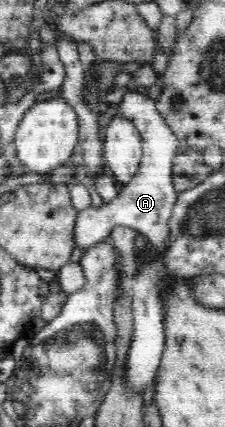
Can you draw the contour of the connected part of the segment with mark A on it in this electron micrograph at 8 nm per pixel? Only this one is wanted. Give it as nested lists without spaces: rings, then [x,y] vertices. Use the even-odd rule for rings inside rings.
[[[140,88],[124,94],[117,114],[129,118],[142,137],[143,155],[140,166],[128,184],[119,186],[116,198],[112,198],[110,202],[103,202],[98,208],[89,206],[78,213],[77,245],[88,250],[106,237],[110,237],[114,226],[129,226],[148,237],[158,253],[164,253],[167,250],[164,244],[170,238],[168,220],[172,216],[172,208],[177,200],[177,192],[172,185],[172,166],[174,156],[180,152],[178,139],[166,125],[166,119],[158,112],[155,101]]]

